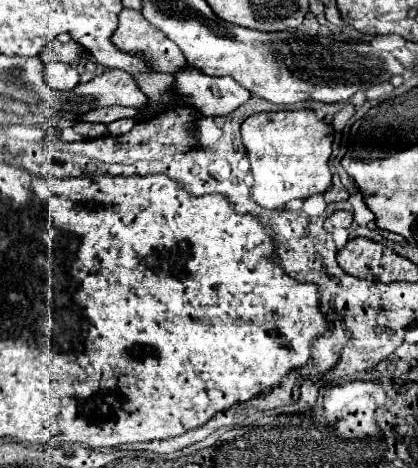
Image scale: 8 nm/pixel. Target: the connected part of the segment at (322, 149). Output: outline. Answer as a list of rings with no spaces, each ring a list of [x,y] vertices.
[[[310,109],[252,115],[242,123],[242,141],[254,177],[250,197],[260,207],[280,211],[288,201],[324,193],[332,183],[328,159],[334,131]]]

